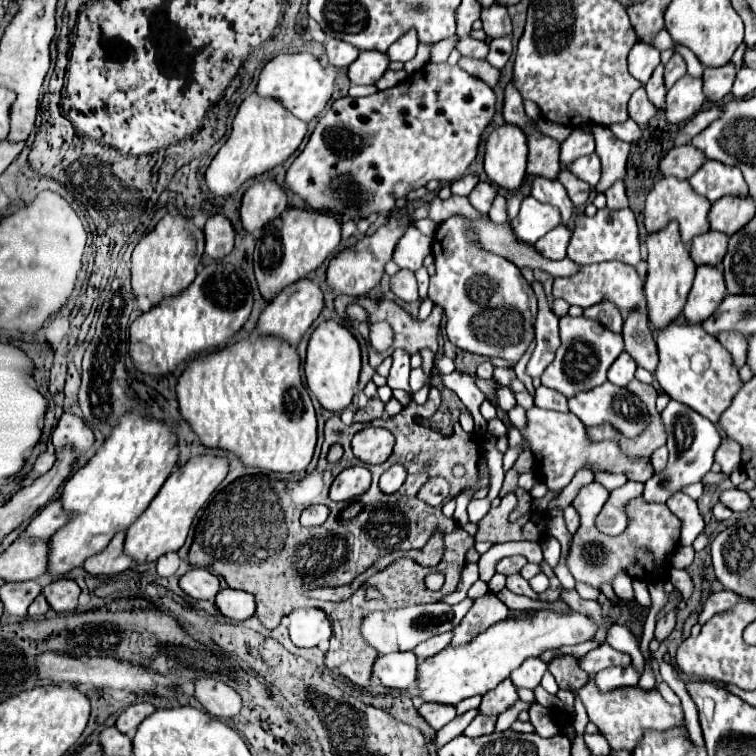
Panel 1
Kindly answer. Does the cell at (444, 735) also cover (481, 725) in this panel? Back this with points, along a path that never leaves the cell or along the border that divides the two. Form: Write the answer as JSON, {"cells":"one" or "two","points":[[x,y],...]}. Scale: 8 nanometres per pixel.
{"cells":"two","points":[[463,733],[463,730],[480,713]]}

